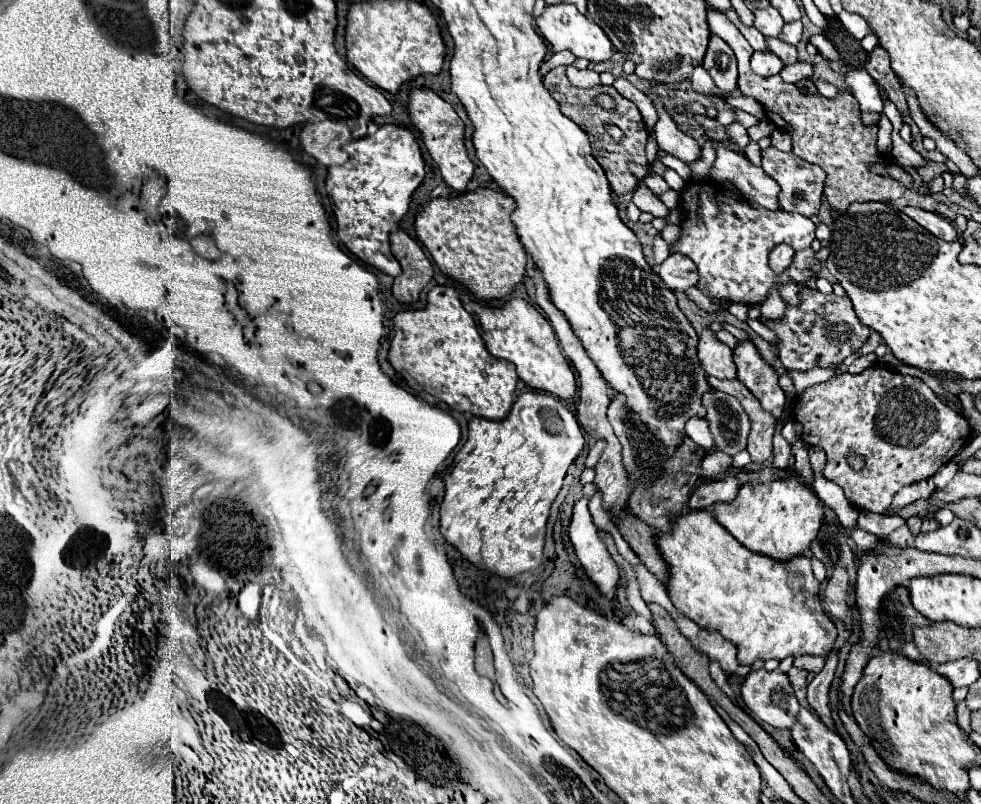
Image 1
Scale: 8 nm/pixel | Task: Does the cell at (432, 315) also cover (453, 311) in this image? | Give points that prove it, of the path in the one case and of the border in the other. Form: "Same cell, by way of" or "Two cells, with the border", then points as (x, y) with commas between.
Same cell, by way of (442, 312)

